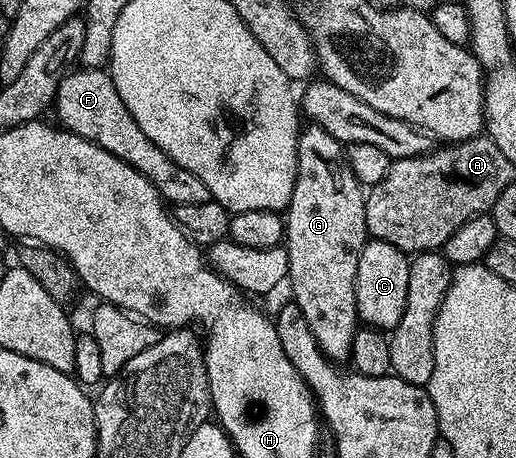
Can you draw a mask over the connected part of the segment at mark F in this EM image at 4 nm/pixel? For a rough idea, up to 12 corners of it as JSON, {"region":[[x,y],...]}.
{"region":[[67,71],[61,127],[140,170],[171,205],[211,200],[136,126],[109,71]]}

